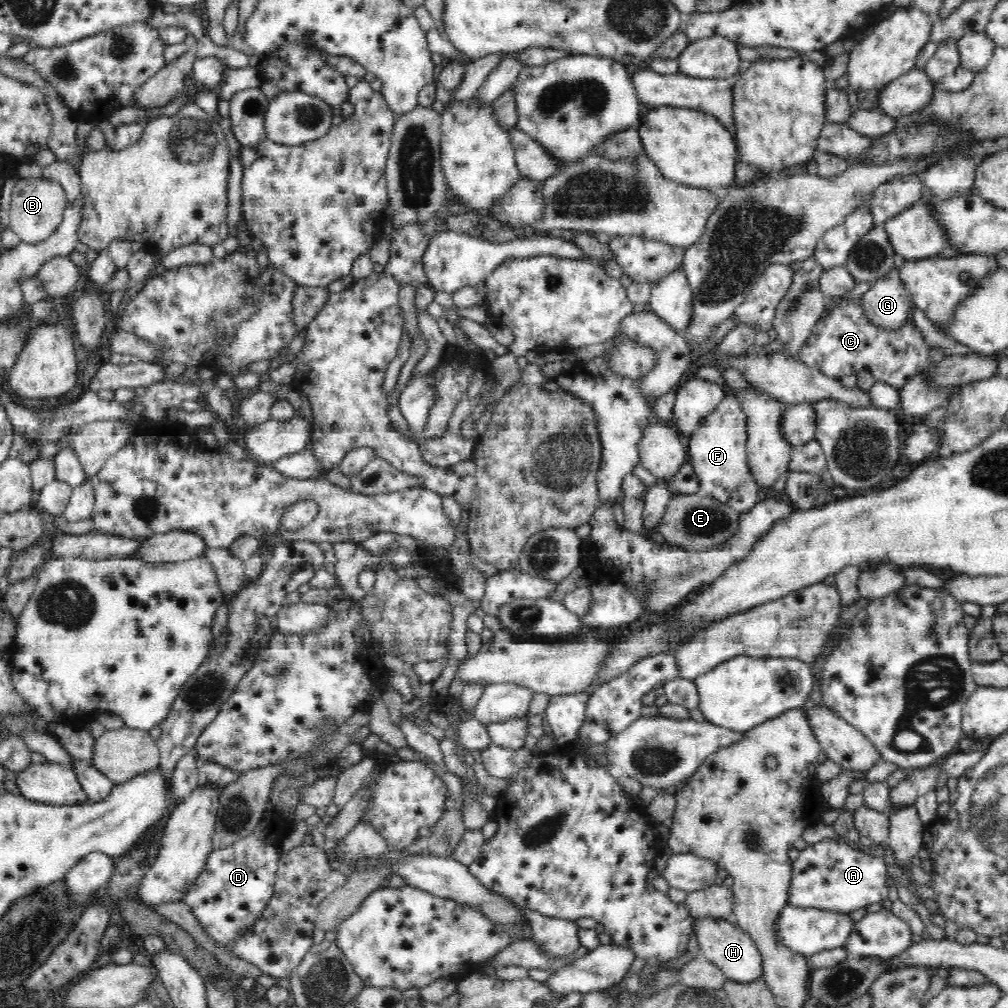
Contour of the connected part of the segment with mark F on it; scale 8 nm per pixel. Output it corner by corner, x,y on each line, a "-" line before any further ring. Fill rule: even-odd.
728,393
721,403
701,422
698,430
690,438
686,438
687,458
693,466
699,485
697,493
700,496
712,497
730,505
734,510
748,513
758,502
758,492
751,480
750,469
747,468
746,418
741,410
741,398

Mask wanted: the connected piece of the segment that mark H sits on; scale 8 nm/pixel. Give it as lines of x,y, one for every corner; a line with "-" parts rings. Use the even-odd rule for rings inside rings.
702,917
695,920
693,933
704,958
716,965
727,980
737,984
754,984
763,978
764,974
761,951
747,933
736,928
730,921
732,918
714,920
712,917

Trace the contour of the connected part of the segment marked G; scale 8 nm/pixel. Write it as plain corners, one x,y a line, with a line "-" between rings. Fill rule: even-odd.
882,277
870,284
861,302
867,324
885,332
896,332
910,316
910,296
897,277

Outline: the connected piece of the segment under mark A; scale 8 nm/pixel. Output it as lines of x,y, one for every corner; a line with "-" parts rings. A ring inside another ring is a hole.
824,839
818,843
807,843
793,861
792,888
789,904
802,908
849,913
874,902
888,898
886,873
888,865
882,857
874,857
863,850
856,850
844,841

